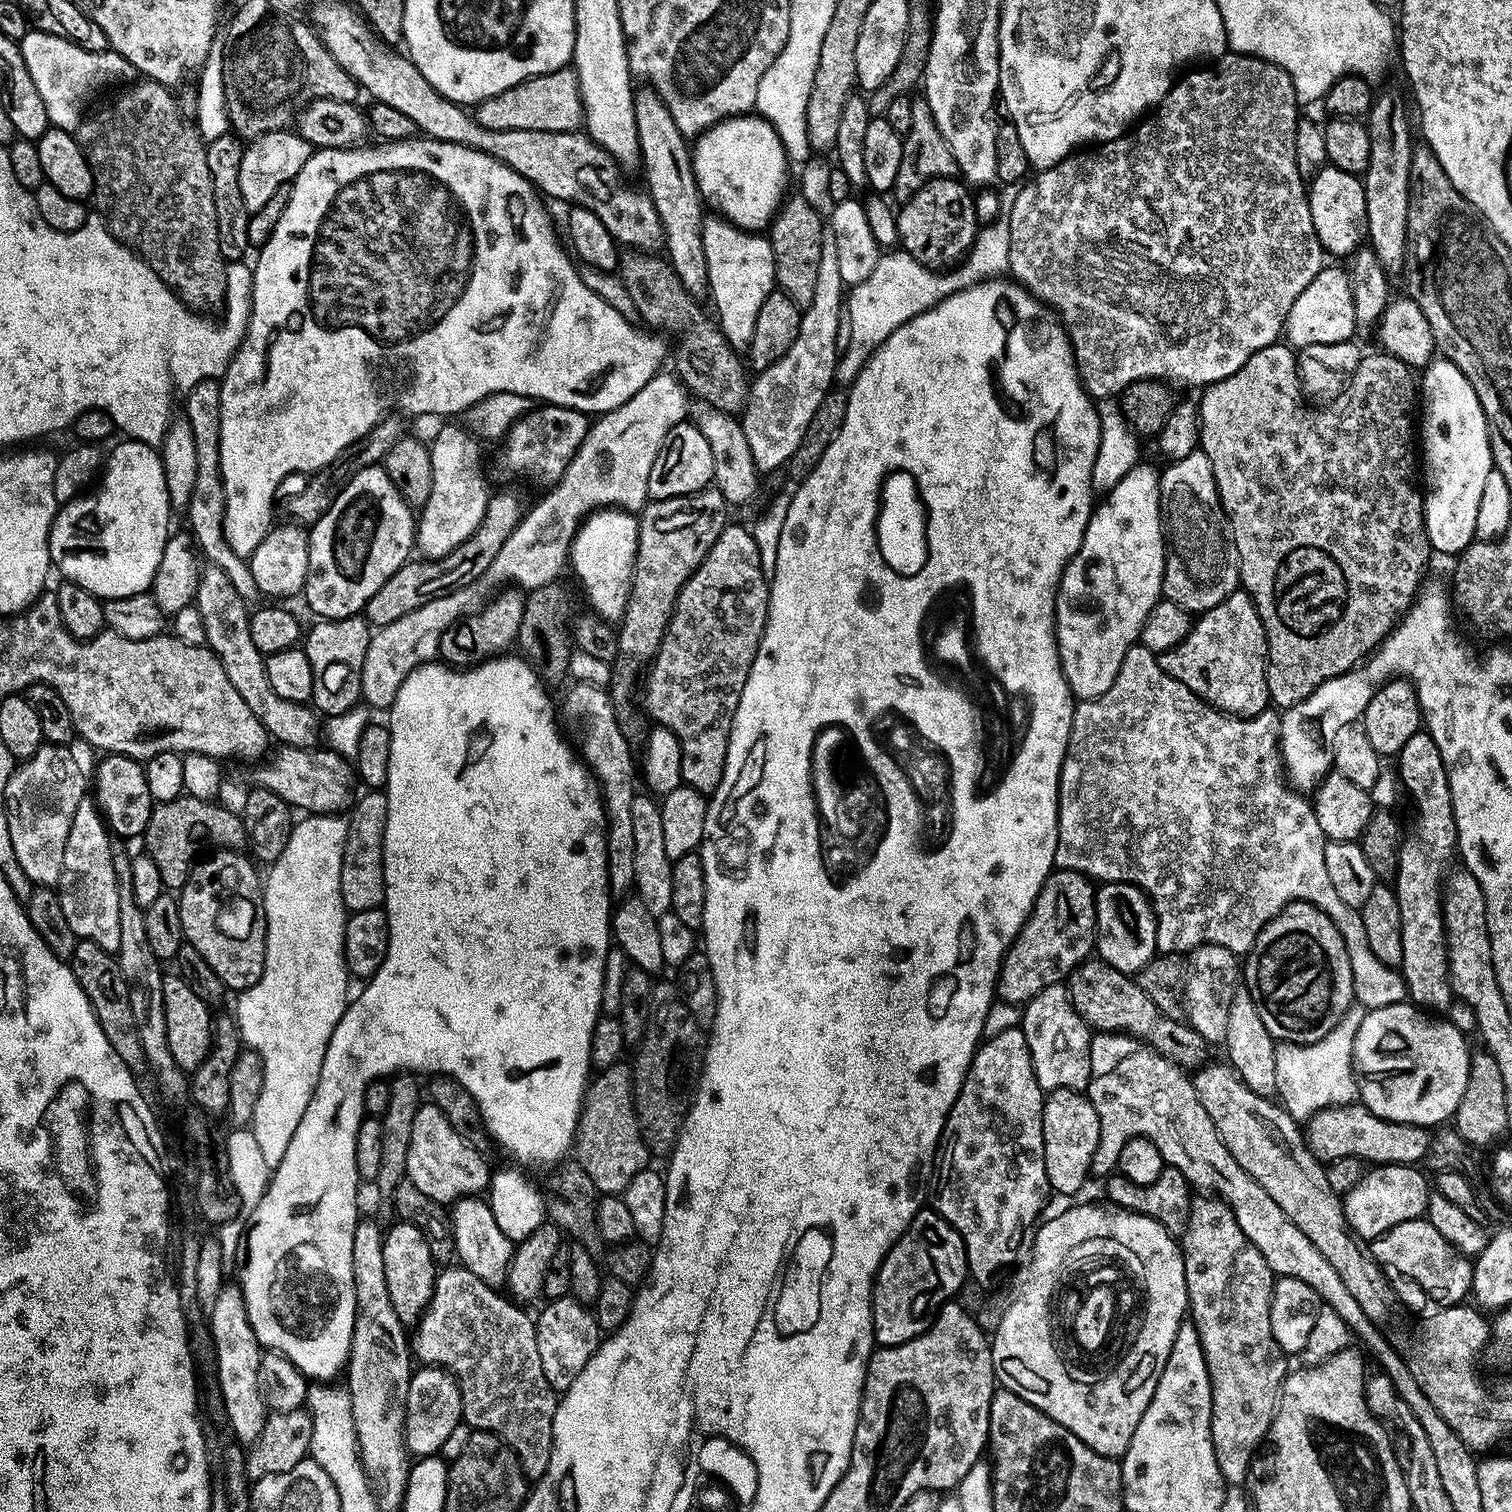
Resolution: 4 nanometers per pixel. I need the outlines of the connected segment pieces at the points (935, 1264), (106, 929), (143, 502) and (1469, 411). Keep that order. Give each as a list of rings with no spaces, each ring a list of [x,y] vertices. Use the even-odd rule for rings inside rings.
[[[922,1210],[910,1222],[907,1232],[898,1238],[898,1242],[894,1242],[880,1271],[876,1273],[876,1281],[872,1287],[872,1335],[875,1343],[889,1348],[918,1338],[932,1325],[943,1304],[961,1295],[960,1287],[969,1276],[966,1250],[958,1230],[954,1230],[954,1226],[945,1222],[936,1211]]]
[[[88,798],[78,802],[78,810],[70,826],[70,838],[66,838],[66,854],[58,891],[66,922],[70,922],[70,930],[74,930],[79,939],[98,942],[102,950],[116,954],[120,948],[120,884],[116,881],[116,864],[112,861],[112,844],[108,836],[110,832],[99,807]]]
[[[141,440],[121,441],[112,457],[107,457],[104,485],[93,496],[84,494],[67,501],[49,530],[51,563],[60,567],[71,583],[90,590],[101,601],[130,598],[153,587],[170,537],[168,519],[174,515],[161,453]]]
[[[1443,358],[1433,359],[1432,363],[1422,372],[1422,412],[1424,408],[1424,456],[1422,452],[1422,476],[1424,472],[1424,480],[1428,483],[1428,492],[1423,493],[1424,498],[1424,534],[1428,537],[1429,544],[1437,553],[1453,552],[1459,554],[1468,544],[1472,543],[1476,536],[1475,523],[1478,519],[1478,506],[1482,499],[1482,490],[1485,489],[1486,478],[1492,471],[1492,447],[1490,446],[1490,438],[1488,437],[1488,423],[1486,422],[1486,414],[1482,410],[1482,402],[1478,402],[1478,394],[1474,394],[1474,386],[1470,386],[1470,382],[1466,378],[1466,374],[1462,374],[1462,370],[1458,370],[1458,366],[1454,366],[1452,360]]]

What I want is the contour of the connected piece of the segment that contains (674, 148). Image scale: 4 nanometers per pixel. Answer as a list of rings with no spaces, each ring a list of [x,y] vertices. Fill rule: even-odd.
[[[647,95],[635,97],[640,163],[644,180],[648,183],[646,191],[660,215],[667,261],[688,293],[703,293],[708,287],[706,250],[702,246],[706,211],[704,212],[705,205],[702,203],[700,188],[696,184],[696,175],[692,169],[690,144],[680,133],[678,126],[674,126],[674,118],[670,118],[670,110],[660,96]]]

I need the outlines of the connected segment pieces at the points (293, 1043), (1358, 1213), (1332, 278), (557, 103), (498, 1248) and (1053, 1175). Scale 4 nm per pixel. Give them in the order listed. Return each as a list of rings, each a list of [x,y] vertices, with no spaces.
[[[308,814],[303,817],[305,820],[297,819],[292,825],[292,833],[286,848],[282,850],[281,856],[271,865],[266,872],[266,879],[263,881],[264,889],[264,917],[268,923],[268,933],[266,934],[266,966],[262,970],[262,978],[254,986],[250,986],[242,993],[239,993],[234,1009],[235,1021],[238,1025],[238,1036],[244,1040],[260,1055],[260,1064],[264,1067],[264,1081],[260,1084],[260,1097],[256,1100],[256,1105],[252,1108],[252,1121],[250,1127],[254,1138],[258,1138],[258,1146],[262,1149],[262,1154],[266,1157],[266,1162],[273,1166],[282,1162],[286,1150],[290,1146],[290,1138],[294,1138],[294,1130],[298,1130],[298,1122],[302,1122],[302,1114],[306,1114],[306,1106],[310,1106],[310,1098],[320,1081],[320,1071],[322,1062],[326,1058],[326,1050],[338,1022],[342,1018],[344,1009],[350,1003],[348,996],[348,980],[350,973],[348,964],[344,957],[344,928],[346,921],[346,909],[342,902],[342,890],[340,889],[340,879],[342,878],[342,858],[344,857],[344,847],[348,837],[348,822],[343,815],[329,814],[317,815]]]
[[[1381,1164],[1363,1173],[1361,1180],[1343,1197],[1348,1227],[1361,1241],[1371,1242],[1385,1236],[1402,1222],[1419,1220],[1427,1213],[1430,1180],[1410,1164]]]
[[[1326,266],[1298,294],[1294,306],[1284,323],[1283,335],[1293,349],[1309,348],[1315,344],[1337,344],[1343,340],[1352,340],[1358,332],[1352,282],[1343,267]]]
[[[553,70],[544,76],[534,76],[524,80],[518,86],[498,94],[494,98],[486,98],[475,105],[474,115],[478,123],[486,130],[562,130],[575,132],[584,123],[584,104],[580,101],[580,83],[576,81],[576,73],[571,70]]]
[[[463,1196],[451,1205],[452,1243],[455,1255],[460,1256],[459,1263],[468,1268],[482,1282],[497,1290],[505,1287],[508,1278],[508,1267],[512,1265],[514,1241],[502,1234],[502,1226],[498,1226],[498,1218],[494,1218],[492,1205],[480,1196]]]
[[[1054,1088],[1045,1095],[1042,1110],[1042,1138],[1044,1139],[1044,1157],[1046,1158],[1046,1174],[1048,1187],[1053,1193],[1061,1192],[1068,1196],[1076,1192],[1087,1180],[1090,1180],[1094,1150],[1098,1150],[1098,1134],[1100,1123],[1092,1101],[1084,1092],[1073,1092],[1071,1088]]]

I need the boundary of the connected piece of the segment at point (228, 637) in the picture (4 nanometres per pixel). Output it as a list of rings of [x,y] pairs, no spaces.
[[[205,565],[199,575],[198,588],[195,594],[194,605],[199,612],[205,630],[207,647],[218,656],[226,670],[230,684],[234,686],[242,700],[246,702],[250,712],[254,714],[271,739],[285,747],[311,748],[317,745],[318,724],[317,715],[307,705],[290,702],[279,698],[266,678],[265,657],[255,648],[250,636],[250,612],[247,603],[236,592],[228,576],[215,565]]]

